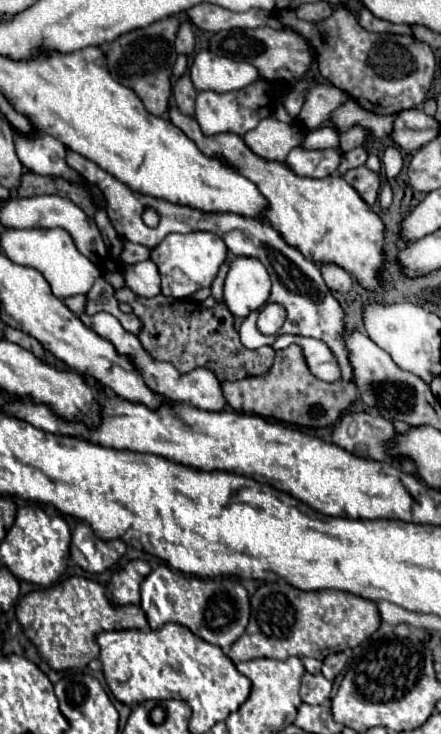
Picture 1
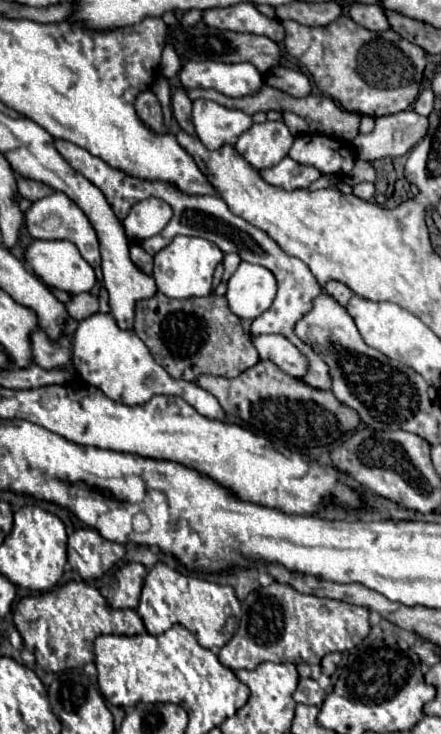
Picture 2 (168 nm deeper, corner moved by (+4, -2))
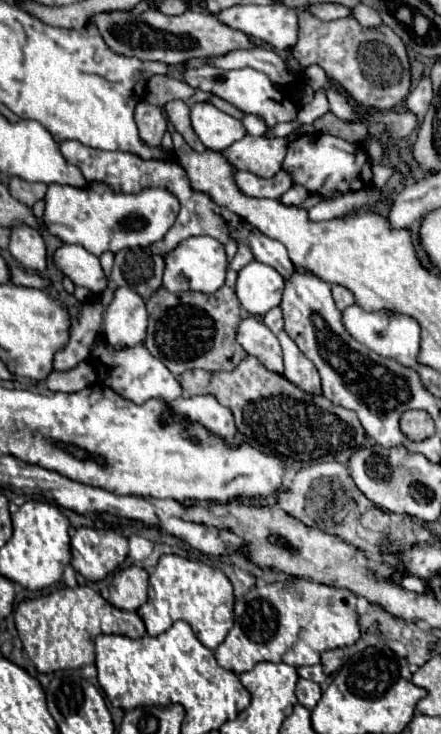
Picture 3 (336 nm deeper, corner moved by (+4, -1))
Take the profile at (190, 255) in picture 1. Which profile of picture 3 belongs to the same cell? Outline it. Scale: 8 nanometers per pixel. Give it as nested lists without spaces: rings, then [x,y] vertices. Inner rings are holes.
[[[189,237],[179,243],[177,249],[165,255],[165,275],[163,287],[167,291],[201,291],[201,293],[215,293],[225,283],[227,273],[227,253],[223,243],[213,237]]]

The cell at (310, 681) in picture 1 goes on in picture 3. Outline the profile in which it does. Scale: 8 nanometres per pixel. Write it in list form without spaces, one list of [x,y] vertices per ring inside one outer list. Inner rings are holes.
[[[299,679],[297,681],[297,699],[303,707],[307,707],[309,711],[317,705],[317,701],[321,699],[321,687],[315,681],[309,679]]]

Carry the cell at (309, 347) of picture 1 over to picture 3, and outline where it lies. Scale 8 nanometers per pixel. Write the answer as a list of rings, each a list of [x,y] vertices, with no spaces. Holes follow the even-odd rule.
[[[245,317],[237,325],[237,343],[257,357],[269,371],[283,373],[283,355],[277,337],[257,317]]]

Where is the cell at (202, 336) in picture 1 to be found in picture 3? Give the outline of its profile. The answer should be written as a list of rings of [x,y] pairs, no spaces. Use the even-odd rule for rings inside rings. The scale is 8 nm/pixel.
[[[223,285],[219,291],[215,291],[215,293],[211,293],[211,295],[205,295],[205,293],[191,293],[191,291],[187,291],[187,293],[167,293],[167,289],[159,289],[149,301],[147,301],[147,311],[149,311],[149,327],[147,327],[147,341],[145,341],[145,347],[149,349],[149,353],[153,355],[153,357],[157,357],[175,377],[179,377],[183,371],[187,371],[187,369],[205,369],[205,371],[233,371],[237,365],[239,365],[239,361],[241,359],[245,359],[247,357],[247,353],[245,353],[245,349],[235,341],[235,329],[237,329],[237,323],[241,321],[241,305],[239,305],[239,299],[237,299],[237,295],[235,295],[235,291],[233,289],[229,289],[227,285]]]

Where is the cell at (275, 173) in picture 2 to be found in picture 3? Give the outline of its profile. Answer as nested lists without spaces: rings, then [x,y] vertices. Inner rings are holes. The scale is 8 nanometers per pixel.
[[[237,171],[233,177],[241,193],[245,193],[247,197],[257,197],[257,199],[279,199],[287,189],[293,187],[291,177],[285,171],[279,171],[271,179],[261,179],[247,171]]]

